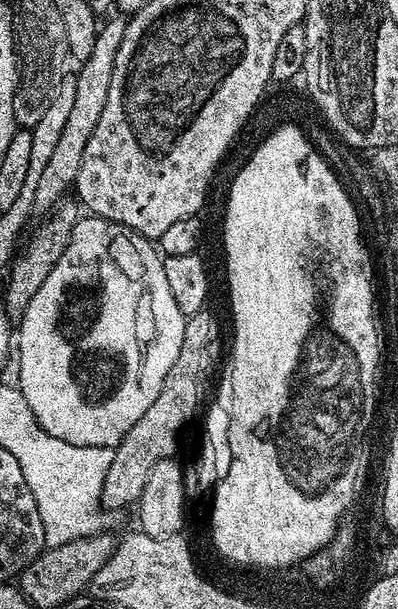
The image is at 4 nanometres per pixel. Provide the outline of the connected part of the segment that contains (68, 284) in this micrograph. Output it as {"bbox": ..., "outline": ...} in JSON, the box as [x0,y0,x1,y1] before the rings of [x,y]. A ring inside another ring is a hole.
{"bbox":[18,216,186,446],"outline":[[[84,216],[77,221],[76,227],[70,232],[70,240],[62,252],[62,256],[54,264],[50,276],[42,282],[42,288],[34,292],[30,304],[24,310],[24,315],[18,320],[18,344],[20,340],[20,382],[18,388],[30,404],[30,412],[38,420],[38,424],[50,436],[58,436],[70,444],[79,446],[111,446],[120,445],[120,442],[138,424],[142,412],[150,408],[170,372],[174,368],[174,360],[178,360],[178,352],[182,348],[182,336],[186,315],[180,311],[178,304],[174,304],[174,296],[170,293],[170,284],[166,280],[164,258],[159,249],[149,239],[143,238],[137,230],[111,222],[105,218]]]}

